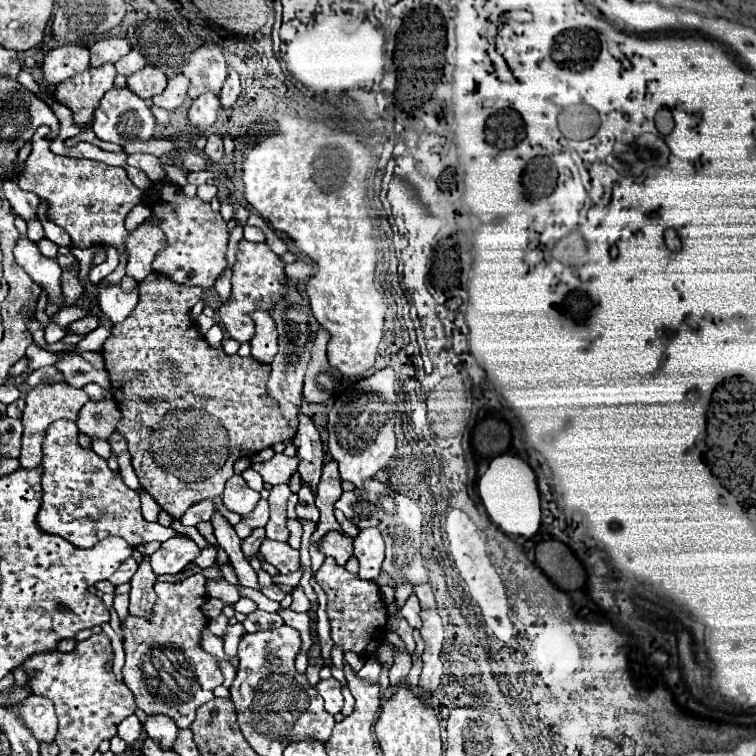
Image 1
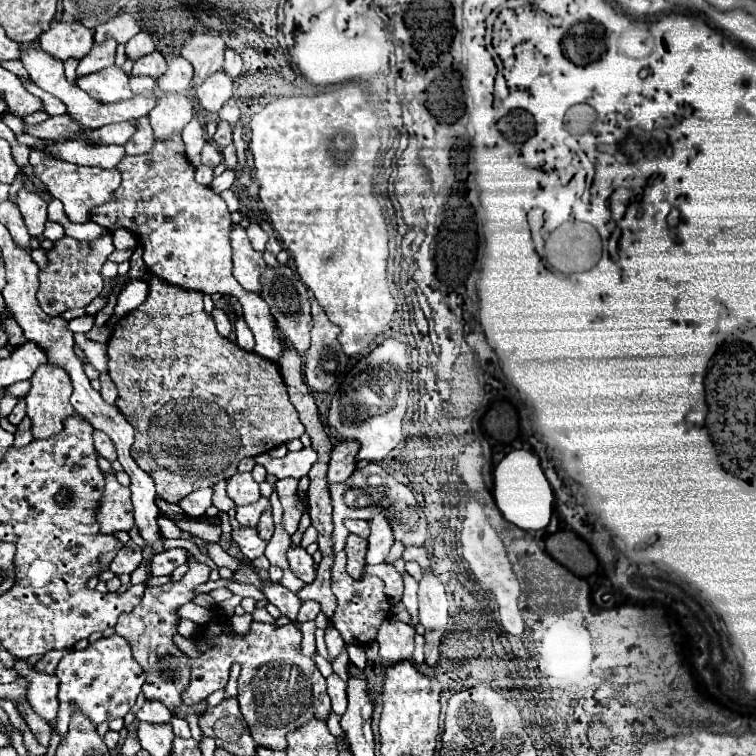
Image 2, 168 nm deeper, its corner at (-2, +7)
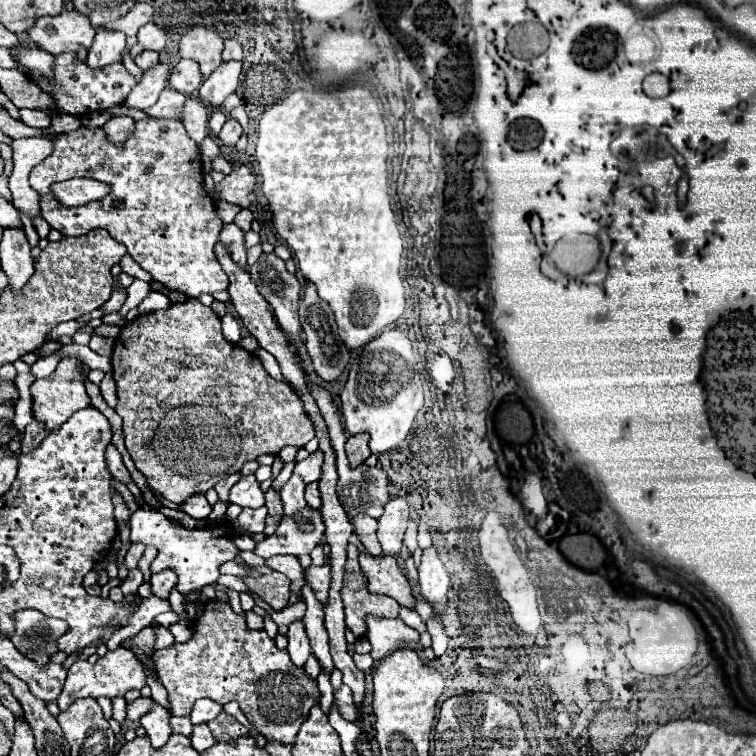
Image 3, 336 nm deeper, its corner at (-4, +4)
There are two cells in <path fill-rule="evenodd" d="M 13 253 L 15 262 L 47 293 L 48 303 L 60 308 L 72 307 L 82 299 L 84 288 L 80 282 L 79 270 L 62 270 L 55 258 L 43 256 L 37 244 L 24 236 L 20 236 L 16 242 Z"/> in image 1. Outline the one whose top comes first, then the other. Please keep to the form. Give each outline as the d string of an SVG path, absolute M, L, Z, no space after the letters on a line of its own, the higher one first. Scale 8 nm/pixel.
M20 236L16 242L13 253L15 262L21 265L31 280L47 293L48 303L63 308L64 295L61 288L63 270L57 264L57 260L43 256L37 244L24 236Z
M65 269L61 277L61 288L64 295L64 306L72 307L82 299L84 288L80 282L80 275L77 269Z

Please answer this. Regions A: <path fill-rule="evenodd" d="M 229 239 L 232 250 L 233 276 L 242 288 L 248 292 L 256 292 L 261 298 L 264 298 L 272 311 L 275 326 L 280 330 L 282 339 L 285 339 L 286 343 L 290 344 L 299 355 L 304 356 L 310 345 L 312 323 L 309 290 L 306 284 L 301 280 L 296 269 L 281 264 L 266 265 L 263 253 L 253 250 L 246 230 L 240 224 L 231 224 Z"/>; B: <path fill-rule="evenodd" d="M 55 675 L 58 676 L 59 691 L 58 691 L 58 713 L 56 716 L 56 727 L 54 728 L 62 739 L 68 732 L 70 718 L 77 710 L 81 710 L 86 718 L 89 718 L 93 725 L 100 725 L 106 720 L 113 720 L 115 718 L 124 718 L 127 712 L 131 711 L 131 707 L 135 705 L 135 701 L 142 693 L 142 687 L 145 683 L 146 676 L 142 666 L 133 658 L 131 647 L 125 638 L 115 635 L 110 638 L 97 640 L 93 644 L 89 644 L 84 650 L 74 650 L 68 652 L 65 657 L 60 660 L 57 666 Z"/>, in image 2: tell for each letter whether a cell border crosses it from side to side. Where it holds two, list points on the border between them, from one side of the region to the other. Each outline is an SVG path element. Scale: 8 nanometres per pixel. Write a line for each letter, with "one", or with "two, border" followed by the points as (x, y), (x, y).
A: two, border (266, 265), (260, 275), (260, 290), (257, 292)
B: one

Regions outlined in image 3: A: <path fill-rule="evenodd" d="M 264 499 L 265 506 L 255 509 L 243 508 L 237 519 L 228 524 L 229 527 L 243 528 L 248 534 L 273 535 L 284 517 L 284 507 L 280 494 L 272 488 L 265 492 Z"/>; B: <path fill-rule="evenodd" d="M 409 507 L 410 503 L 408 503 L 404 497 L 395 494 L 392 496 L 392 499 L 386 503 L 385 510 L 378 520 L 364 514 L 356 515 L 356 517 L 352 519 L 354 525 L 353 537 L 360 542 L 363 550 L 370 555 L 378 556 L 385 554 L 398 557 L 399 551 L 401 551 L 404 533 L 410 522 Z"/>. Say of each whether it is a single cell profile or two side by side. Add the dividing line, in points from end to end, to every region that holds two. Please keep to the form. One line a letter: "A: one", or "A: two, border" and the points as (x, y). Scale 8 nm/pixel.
A: two, border (265, 505), (267, 514), (262, 530), (263, 533)
B: two, border (378, 520), (375, 534), (382, 553)

